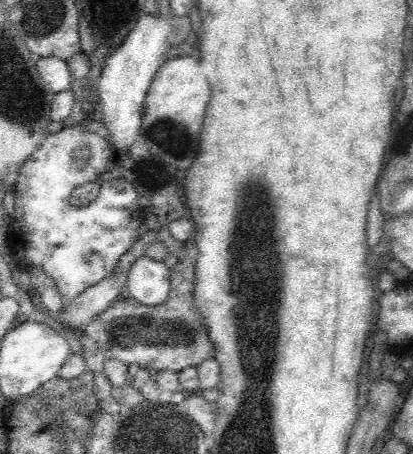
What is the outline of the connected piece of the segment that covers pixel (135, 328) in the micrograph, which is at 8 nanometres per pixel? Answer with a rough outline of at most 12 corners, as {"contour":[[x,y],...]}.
{"contour":[[194,236],[171,291],[122,294],[83,330],[106,359],[180,372],[214,357],[195,308]]}

